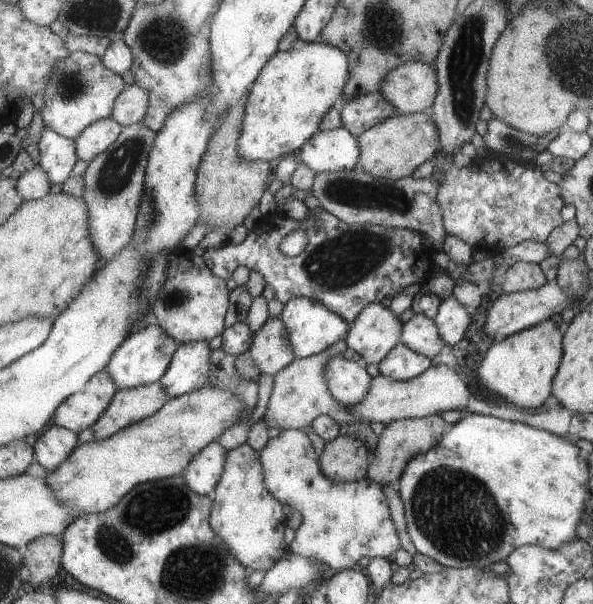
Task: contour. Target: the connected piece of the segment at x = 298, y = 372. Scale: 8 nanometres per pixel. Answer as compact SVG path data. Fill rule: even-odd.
M346 341L337 342L319 355L303 359L296 358L290 366L278 371L278 374L274 376L274 387L263 417L267 427L280 428L281 432L288 429L302 430L311 426L320 415L331 416L337 423L357 420L362 422L353 415L348 406L344 406L338 402L337 398L334 398L325 377L328 361L333 356L346 352L348 347Z

